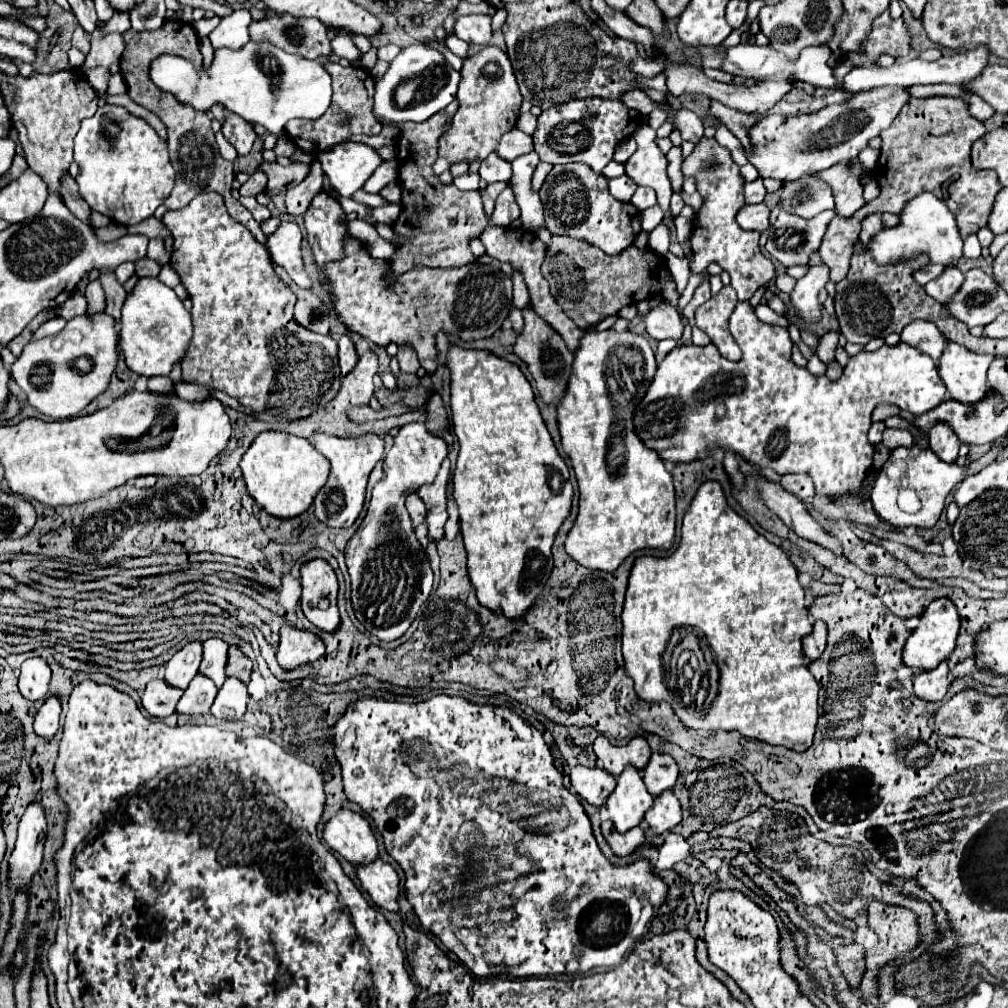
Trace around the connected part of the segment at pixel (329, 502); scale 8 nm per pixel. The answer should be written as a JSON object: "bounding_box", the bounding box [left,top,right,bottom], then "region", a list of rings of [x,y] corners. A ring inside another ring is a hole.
{"bounding_box":[310,432,384,528],"region":[[[316,432],[310,438],[310,442],[332,464],[328,484],[314,498],[314,514],[320,522],[324,522],[330,528],[348,528],[356,522],[356,518],[364,508],[366,482],[376,462],[384,456],[384,442],[376,434],[366,434],[360,438],[334,438],[322,432]]]}

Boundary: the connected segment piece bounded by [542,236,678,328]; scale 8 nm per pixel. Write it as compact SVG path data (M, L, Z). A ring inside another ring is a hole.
M554 236L552 246L546 252L542 274L550 282L550 290L562 310L580 328L592 328L596 322L618 314L624 306L636 304L638 288L664 288L664 298L676 306L678 292L674 280L664 264L656 268L654 252L640 252L636 246L626 248L618 256L608 256L600 248L566 236Z

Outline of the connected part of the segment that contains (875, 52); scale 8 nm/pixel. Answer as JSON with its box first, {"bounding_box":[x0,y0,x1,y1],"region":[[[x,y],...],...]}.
{"bounding_box":[834,12,910,74],"region":[[[888,12],[880,14],[874,22],[874,28],[870,36],[864,40],[864,54],[846,54],[838,68],[834,68],[836,74],[848,74],[854,66],[866,66],[874,68],[876,60],[882,54],[890,54],[894,58],[908,56],[910,50],[910,34],[904,26],[904,20],[892,20]]]}

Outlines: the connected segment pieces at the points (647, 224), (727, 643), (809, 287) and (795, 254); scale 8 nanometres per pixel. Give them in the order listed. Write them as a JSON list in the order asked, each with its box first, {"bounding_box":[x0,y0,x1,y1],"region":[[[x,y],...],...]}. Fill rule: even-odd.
[{"bounding_box":[642,206,664,232],"region":[[[652,206],[648,210],[642,212],[642,230],[646,232],[652,232],[664,218],[664,212],[658,208],[658,206]]]},{"bounding_box":[622,482,820,752],"region":[[[704,482],[696,492],[684,516],[682,540],[672,556],[640,556],[636,560],[626,590],[622,622],[624,670],[634,680],[634,690],[644,702],[668,702],[684,726],[694,730],[736,730],[746,738],[796,752],[812,746],[820,686],[806,668],[806,656],[802,652],[802,638],[812,632],[812,626],[804,606],[804,588],[798,582],[798,570],[782,548],[770,544],[728,506],[718,482]],[[680,626],[692,626],[704,634],[720,668],[718,698],[704,710],[682,706],[664,684],[662,654],[672,632]]]},{"bounding_box":[790,266,828,326],"region":[[[812,266],[804,278],[800,278],[790,292],[790,302],[794,306],[796,316],[804,326],[814,326],[822,318],[822,304],[818,302],[818,290],[822,290],[828,282],[826,266]]]},{"bounding_box":[766,210,834,266],"region":[[[782,210],[774,226],[768,230],[766,252],[784,266],[808,264],[810,254],[818,250],[824,232],[834,216],[834,210],[826,210],[812,220],[804,220]]]}]

